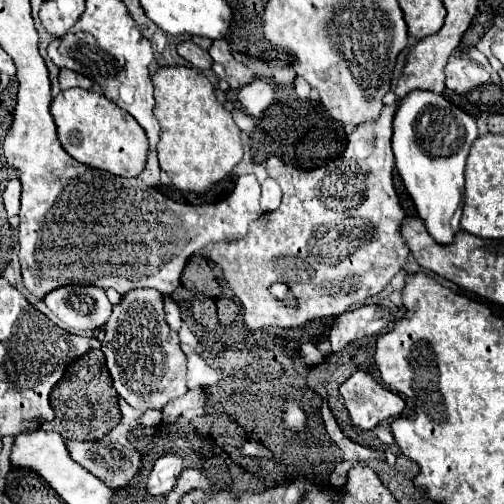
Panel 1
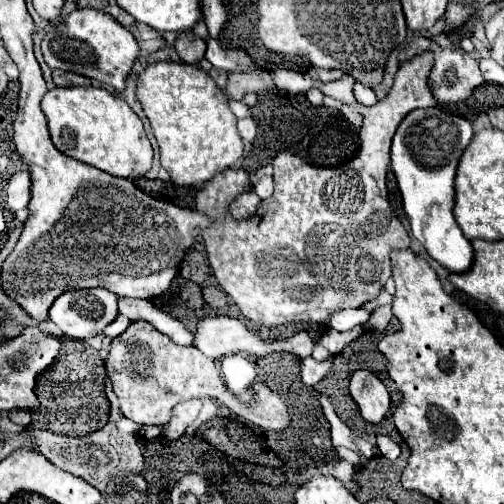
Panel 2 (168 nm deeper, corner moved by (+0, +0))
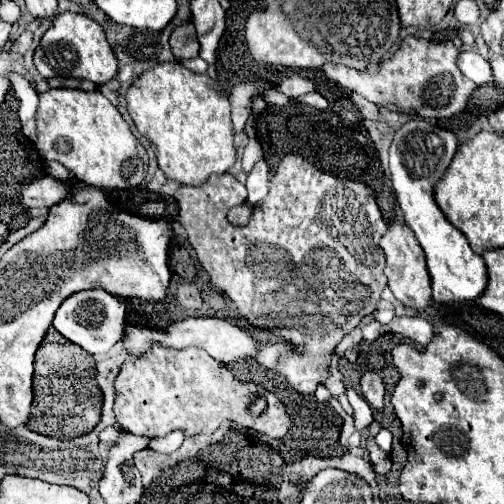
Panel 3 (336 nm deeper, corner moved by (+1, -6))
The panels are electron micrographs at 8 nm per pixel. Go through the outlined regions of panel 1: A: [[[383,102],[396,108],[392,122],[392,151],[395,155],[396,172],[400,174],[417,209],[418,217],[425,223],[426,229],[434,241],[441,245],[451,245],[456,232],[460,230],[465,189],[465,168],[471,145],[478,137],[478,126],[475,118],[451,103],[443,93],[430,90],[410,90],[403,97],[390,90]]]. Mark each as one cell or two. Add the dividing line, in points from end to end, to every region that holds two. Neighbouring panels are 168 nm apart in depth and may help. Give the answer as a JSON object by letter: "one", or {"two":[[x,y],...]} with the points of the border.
{"A":"one"}

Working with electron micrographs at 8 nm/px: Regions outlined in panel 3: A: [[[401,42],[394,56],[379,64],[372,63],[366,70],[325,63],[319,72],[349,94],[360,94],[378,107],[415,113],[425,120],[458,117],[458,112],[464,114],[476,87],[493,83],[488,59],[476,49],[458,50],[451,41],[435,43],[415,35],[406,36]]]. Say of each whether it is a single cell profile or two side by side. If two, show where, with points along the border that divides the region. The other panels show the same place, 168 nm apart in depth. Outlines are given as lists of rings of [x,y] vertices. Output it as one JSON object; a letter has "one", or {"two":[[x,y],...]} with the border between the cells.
{"A":{"two":[[460,50],[457,57],[457,66],[477,85]]}}

